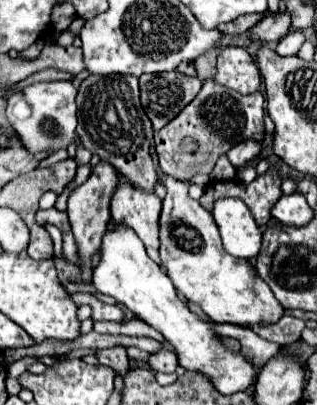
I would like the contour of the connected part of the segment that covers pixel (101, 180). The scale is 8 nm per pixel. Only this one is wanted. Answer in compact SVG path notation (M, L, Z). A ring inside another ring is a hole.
M97 163L91 171L91 177L75 187L69 195L69 203L67 203L67 215L69 215L69 223L71 223L71 231L77 239L77 247L79 247L79 255L81 255L81 281L89 283L91 281L91 255L101 247L101 239L105 235L107 223L111 221L111 213L109 213L109 205L111 205L111 197L119 185L119 177L117 177L117 169L111 163Z

